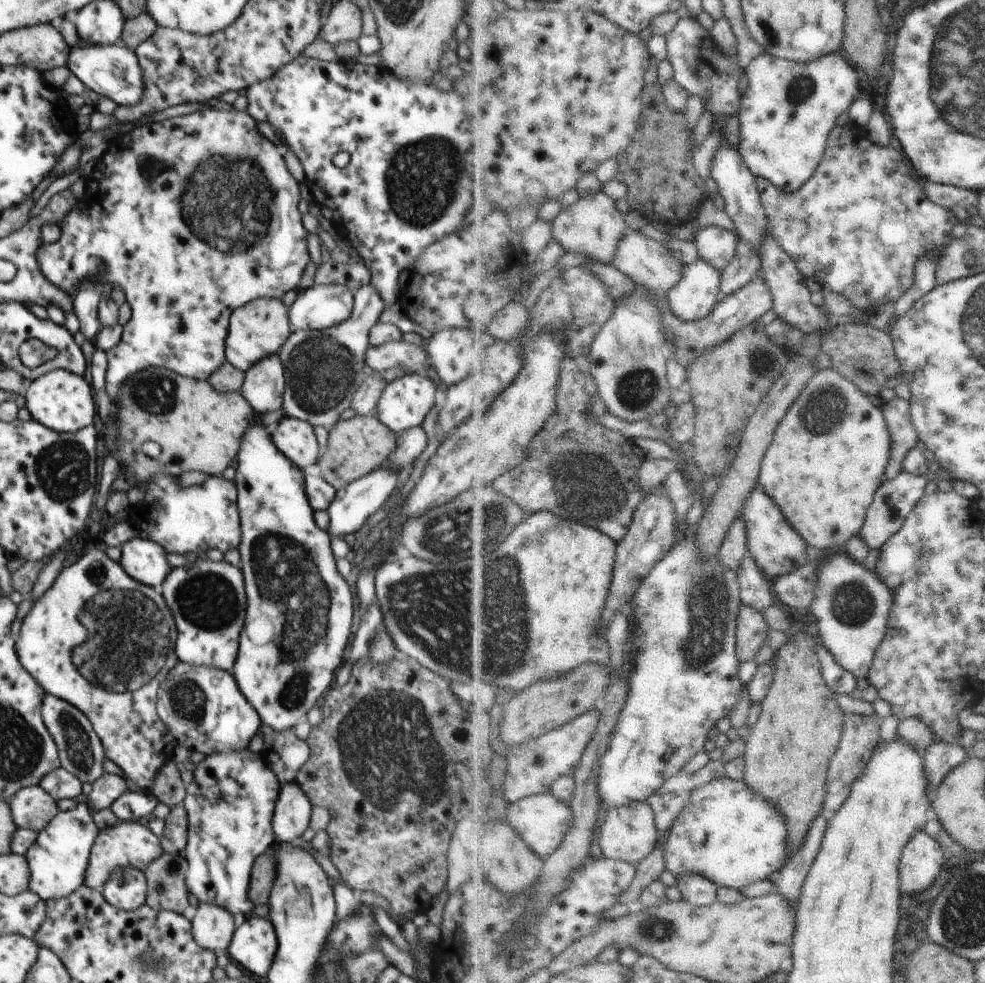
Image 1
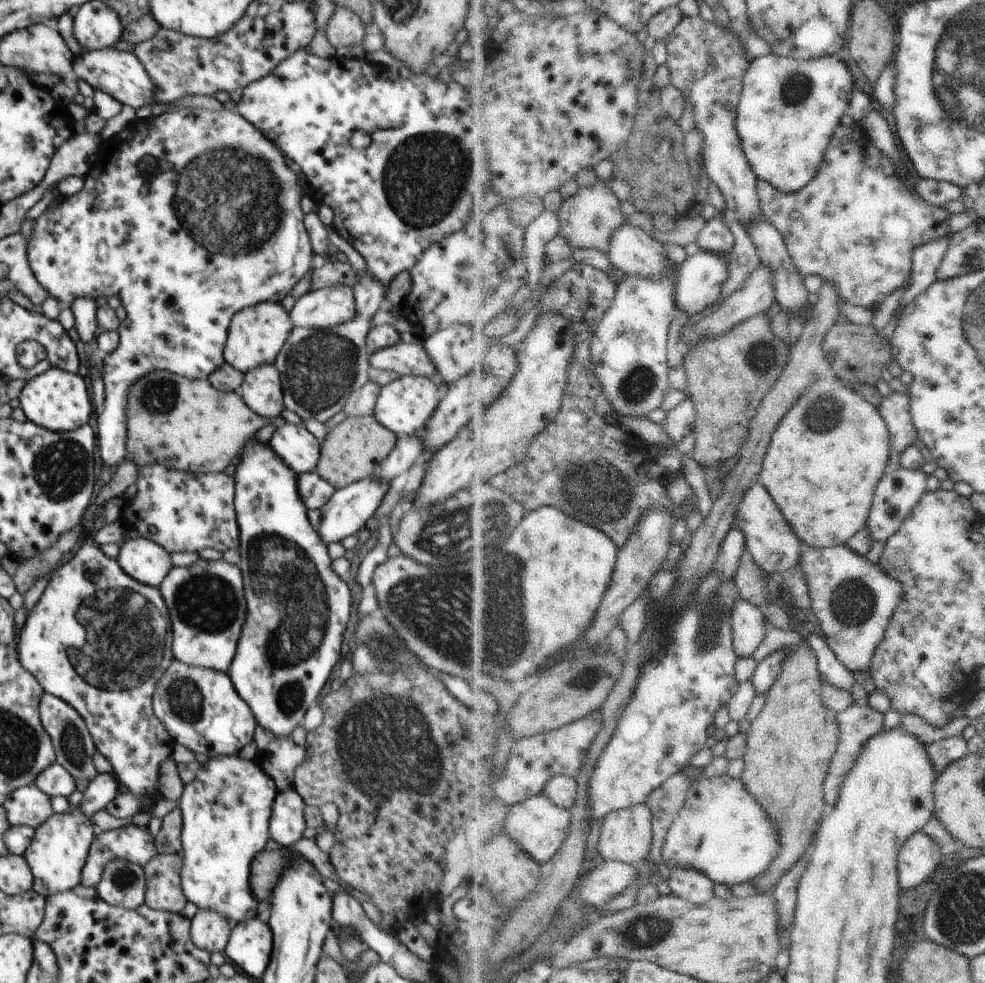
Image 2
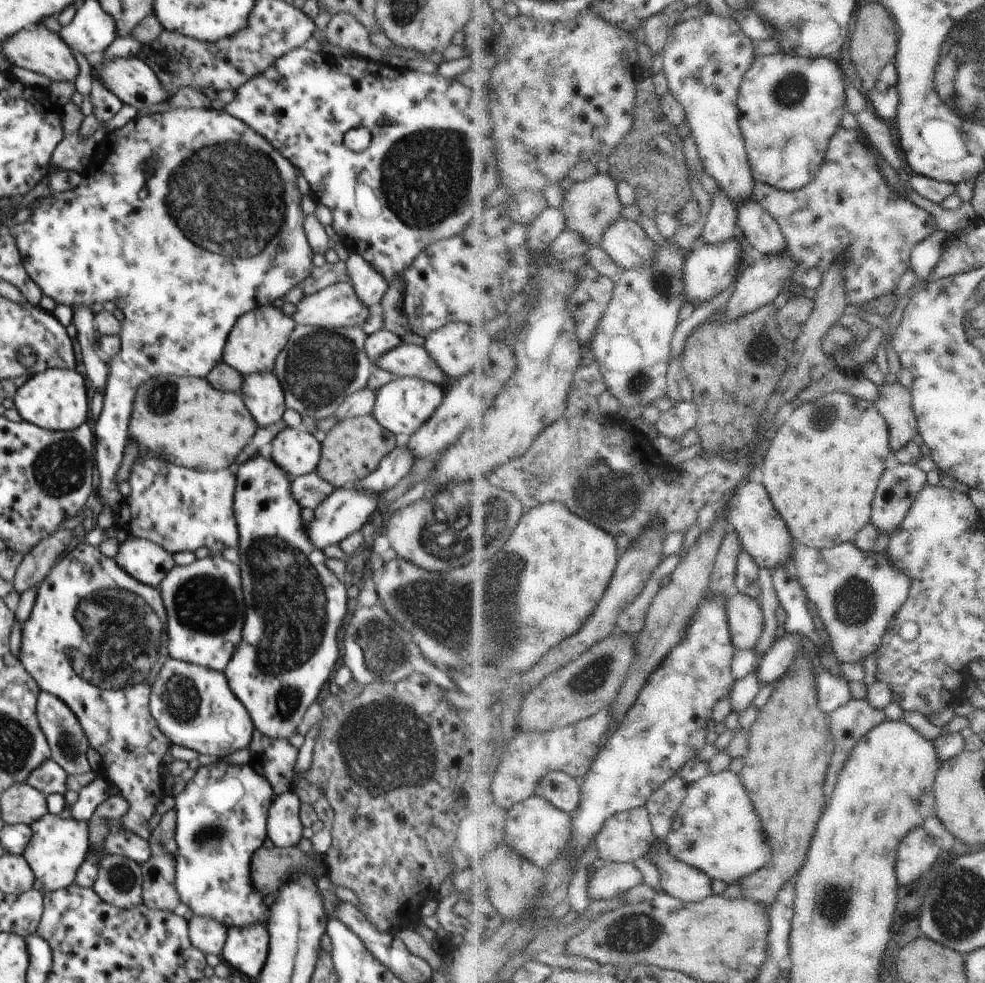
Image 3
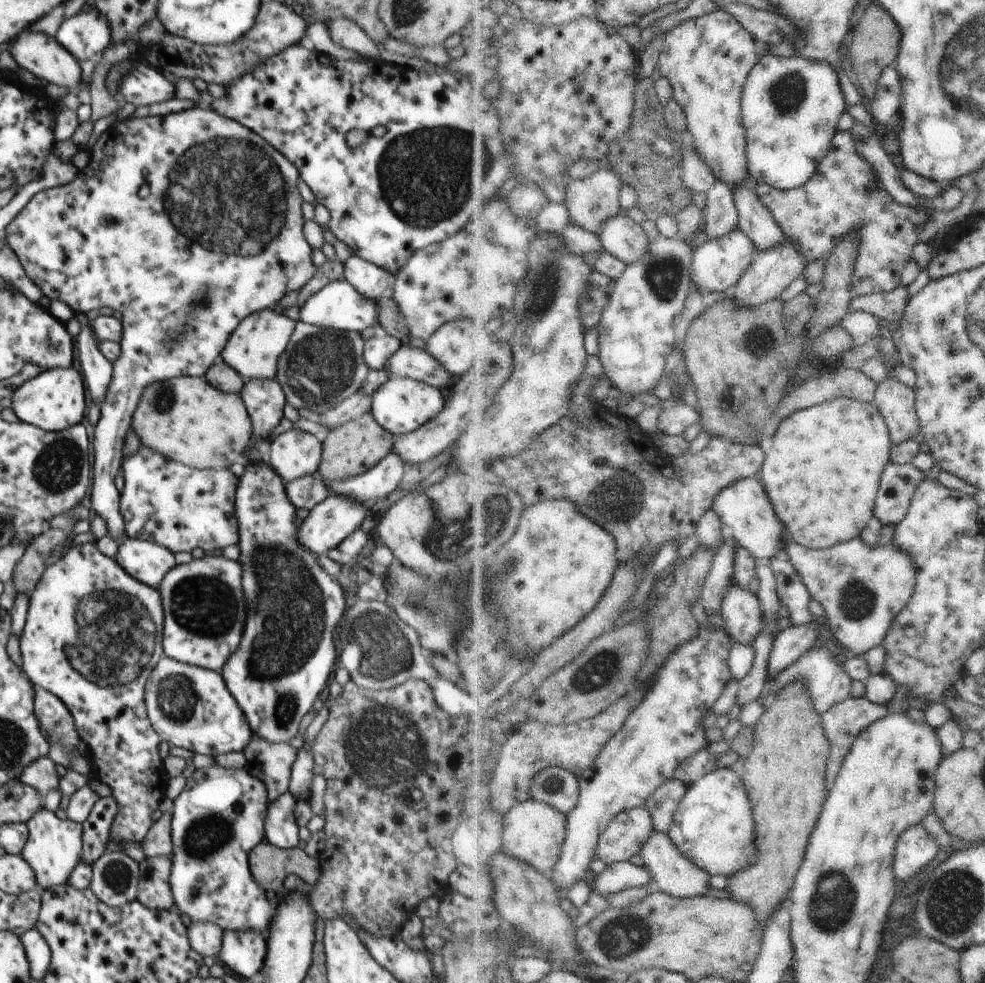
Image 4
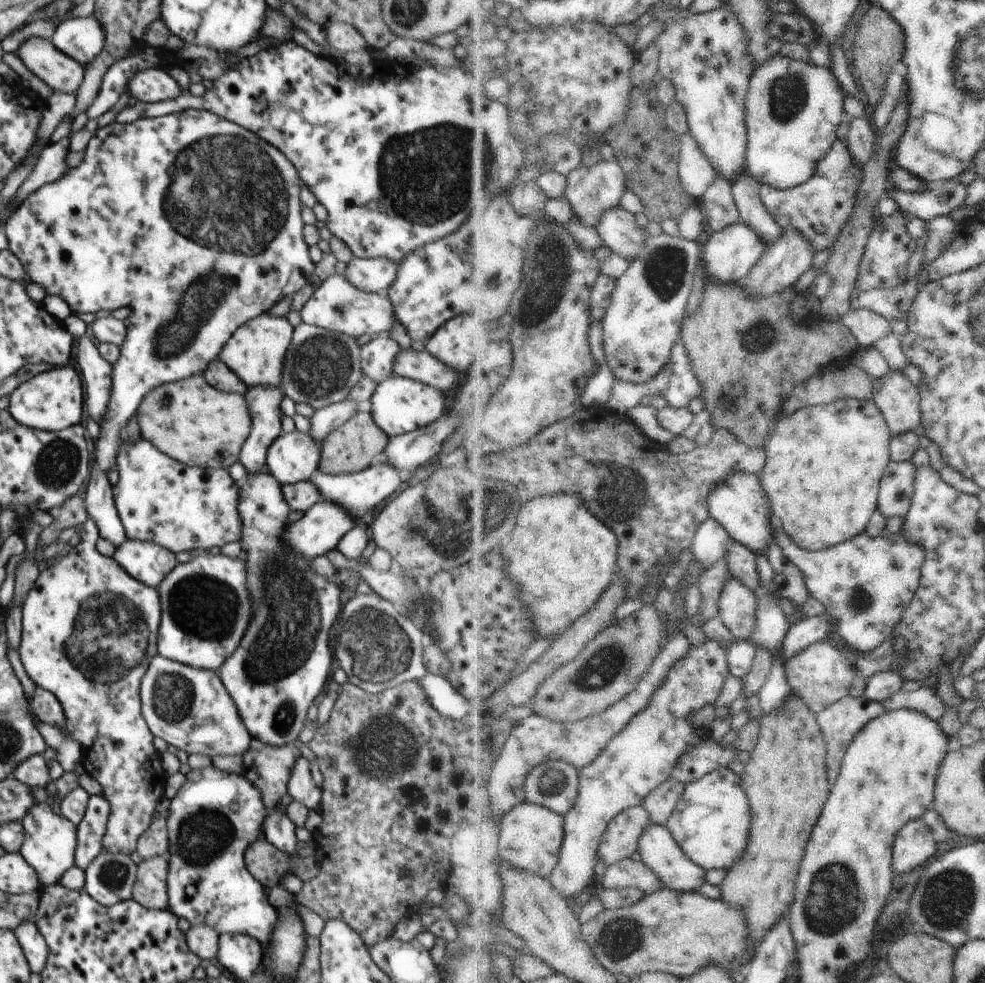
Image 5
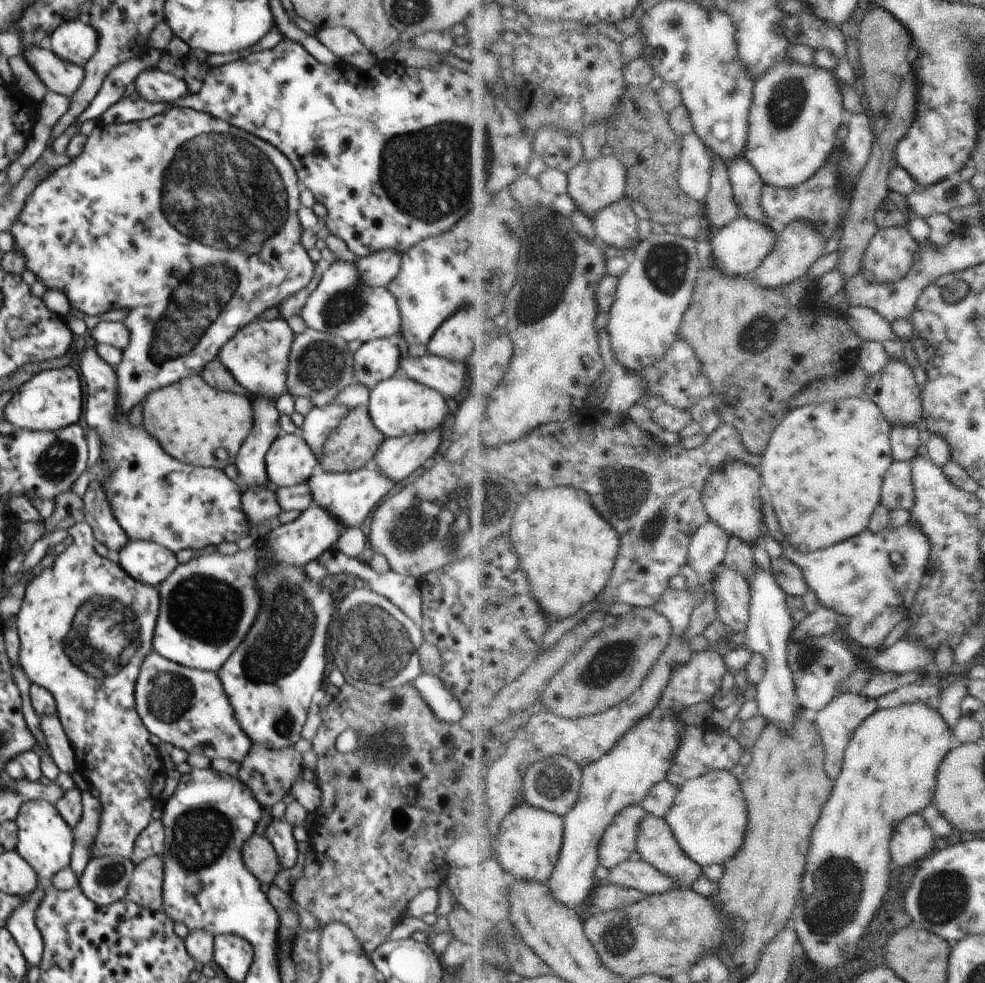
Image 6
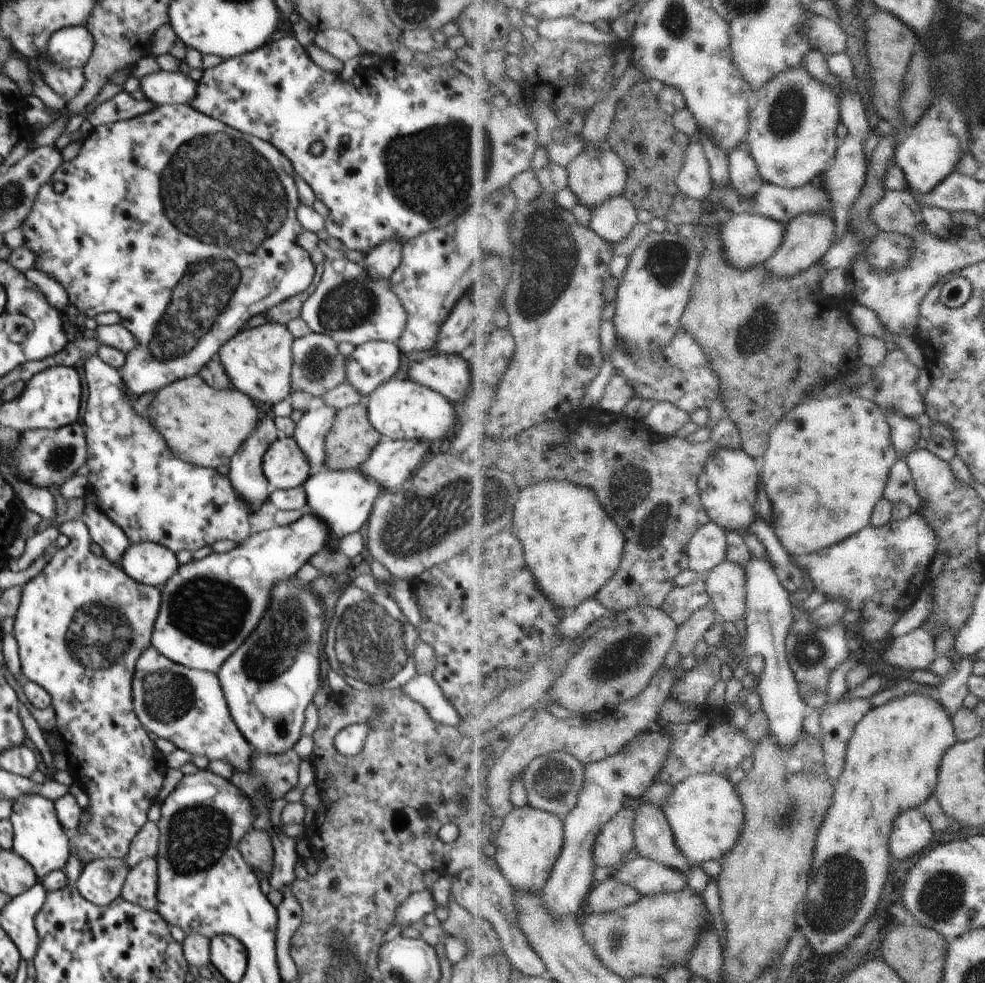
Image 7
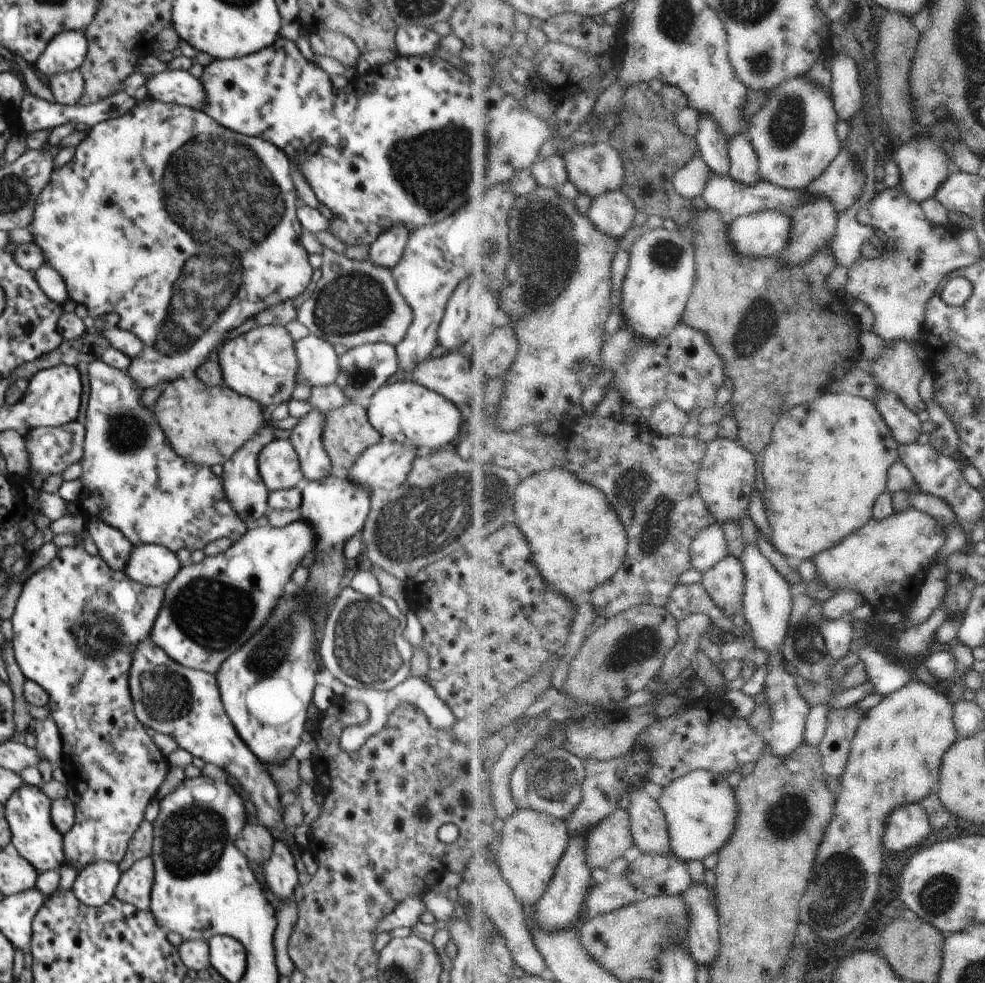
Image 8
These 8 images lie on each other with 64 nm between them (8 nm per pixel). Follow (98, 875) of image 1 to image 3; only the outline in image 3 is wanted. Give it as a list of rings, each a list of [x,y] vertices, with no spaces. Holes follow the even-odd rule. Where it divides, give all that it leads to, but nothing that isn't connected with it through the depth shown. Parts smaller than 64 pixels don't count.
[[[113,827],[104,837],[99,851],[88,851],[87,859],[80,865],[75,882],[84,888],[93,888],[96,882],[99,864],[106,855],[122,855],[132,859],[139,865],[145,863],[151,856],[149,840],[132,831]]]

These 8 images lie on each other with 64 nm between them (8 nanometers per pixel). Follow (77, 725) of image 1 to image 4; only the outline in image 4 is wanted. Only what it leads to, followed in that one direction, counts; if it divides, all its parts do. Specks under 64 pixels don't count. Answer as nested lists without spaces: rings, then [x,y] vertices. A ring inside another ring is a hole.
[[[39,689],[34,694],[34,714],[50,748],[46,757],[47,762],[60,764],[65,769],[78,772],[78,774],[84,776],[91,773],[89,760],[76,752],[76,746],[80,744],[81,740],[78,732],[76,732],[76,726],[74,726],[74,720],[72,720],[72,714],[68,712],[68,708],[50,692]]]

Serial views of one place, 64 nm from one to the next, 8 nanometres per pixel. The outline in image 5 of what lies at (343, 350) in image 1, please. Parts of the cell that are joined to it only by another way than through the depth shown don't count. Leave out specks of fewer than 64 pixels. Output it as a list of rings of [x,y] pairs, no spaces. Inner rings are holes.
[[[355,257],[343,267],[342,273],[358,290],[384,293],[396,280],[398,262],[386,258],[362,259]],[[300,322],[293,330],[293,338],[284,358],[281,390],[294,403],[308,404],[312,409],[326,408],[346,399],[348,390],[363,379],[360,370],[360,347],[350,336],[325,331]]]

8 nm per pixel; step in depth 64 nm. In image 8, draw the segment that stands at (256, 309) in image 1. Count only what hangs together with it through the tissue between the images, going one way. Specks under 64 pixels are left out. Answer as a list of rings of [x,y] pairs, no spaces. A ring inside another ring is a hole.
[[[260,326],[227,341],[219,348],[218,364],[224,386],[248,396],[260,406],[277,406],[291,400],[297,386],[298,358],[295,342],[285,326]]]

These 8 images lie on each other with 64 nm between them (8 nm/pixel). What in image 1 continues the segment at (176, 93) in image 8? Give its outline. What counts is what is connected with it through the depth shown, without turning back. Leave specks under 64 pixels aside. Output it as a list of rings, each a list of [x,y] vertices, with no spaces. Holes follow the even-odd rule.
[[[78,39],[78,44],[69,47],[66,66],[86,86],[101,96],[111,98],[118,107],[134,106],[143,95],[144,81],[136,53],[122,42],[111,45],[89,44]]]

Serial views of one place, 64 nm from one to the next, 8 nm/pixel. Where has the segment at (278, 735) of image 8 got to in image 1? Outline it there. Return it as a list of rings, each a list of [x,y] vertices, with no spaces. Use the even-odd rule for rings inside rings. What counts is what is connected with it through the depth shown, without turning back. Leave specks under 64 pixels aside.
[[[252,423],[244,433],[238,455],[238,468],[236,469],[235,485],[237,486],[237,507],[241,522],[241,571],[244,574],[246,584],[247,615],[245,623],[239,638],[239,649],[237,657],[231,670],[234,678],[237,680],[238,688],[246,697],[246,700],[252,704],[256,712],[260,715],[264,725],[272,727],[275,731],[286,731],[293,729],[298,722],[305,720],[306,714],[316,707],[319,703],[318,698],[322,692],[327,690],[334,672],[337,672],[338,666],[342,664],[342,654],[344,648],[348,646],[350,638],[350,626],[354,622],[354,612],[352,611],[352,599],[354,597],[354,583],[351,580],[344,580],[340,572],[336,570],[335,554],[331,547],[331,536],[325,530],[320,529],[314,523],[315,510],[310,506],[307,492],[305,489],[305,476],[302,469],[298,468],[288,457],[285,457],[278,447],[273,443],[270,432],[262,423]]]

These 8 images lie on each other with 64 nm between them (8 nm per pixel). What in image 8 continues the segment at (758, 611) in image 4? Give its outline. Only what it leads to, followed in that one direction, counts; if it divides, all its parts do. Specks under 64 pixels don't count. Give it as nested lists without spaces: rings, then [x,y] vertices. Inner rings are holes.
[[[729,554],[703,574],[701,583],[728,618],[733,614],[744,614],[747,568],[742,558]]]

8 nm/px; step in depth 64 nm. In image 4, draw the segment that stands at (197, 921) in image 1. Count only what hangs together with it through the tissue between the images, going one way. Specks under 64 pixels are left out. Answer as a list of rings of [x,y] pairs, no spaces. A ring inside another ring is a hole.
[[[192,922],[187,928],[189,944],[202,957],[217,958],[222,946],[224,931],[212,922]]]

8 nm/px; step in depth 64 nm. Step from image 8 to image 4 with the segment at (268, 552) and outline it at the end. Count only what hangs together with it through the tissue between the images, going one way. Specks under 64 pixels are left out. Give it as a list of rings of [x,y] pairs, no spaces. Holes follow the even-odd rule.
[[[329,495],[323,502],[316,504],[315,508],[312,508],[300,525],[298,525],[298,532],[296,532],[296,540],[306,548],[306,550],[314,556],[320,557],[326,552],[338,547],[340,542],[352,534],[354,530],[363,527],[362,522],[366,518],[366,512],[370,506],[364,506],[352,498],[346,498],[346,496],[334,496]],[[206,554],[188,564],[176,565],[164,576],[158,590],[164,614],[161,641],[166,657],[221,673],[226,660],[239,648],[247,616],[246,598],[242,594],[242,574],[243,569],[239,561],[229,560],[223,555]]]

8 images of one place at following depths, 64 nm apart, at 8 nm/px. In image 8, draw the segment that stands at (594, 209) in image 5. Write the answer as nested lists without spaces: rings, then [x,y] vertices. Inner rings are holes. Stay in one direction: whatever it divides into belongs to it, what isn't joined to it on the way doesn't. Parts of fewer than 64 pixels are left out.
[[[608,136],[597,137],[595,146],[582,146],[577,144],[577,149],[566,156],[570,182],[573,182],[578,190],[588,195],[593,201],[598,197],[607,195],[609,192],[620,190],[625,185],[627,179],[627,165],[623,159],[623,154],[610,142]]]

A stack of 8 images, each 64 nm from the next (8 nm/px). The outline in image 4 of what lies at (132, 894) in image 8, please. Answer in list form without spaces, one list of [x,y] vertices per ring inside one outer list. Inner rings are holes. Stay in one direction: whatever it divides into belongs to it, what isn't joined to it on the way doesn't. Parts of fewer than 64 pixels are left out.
[[[170,856],[145,858],[139,863],[140,879],[136,901],[154,911],[169,911],[174,906],[170,892]]]

